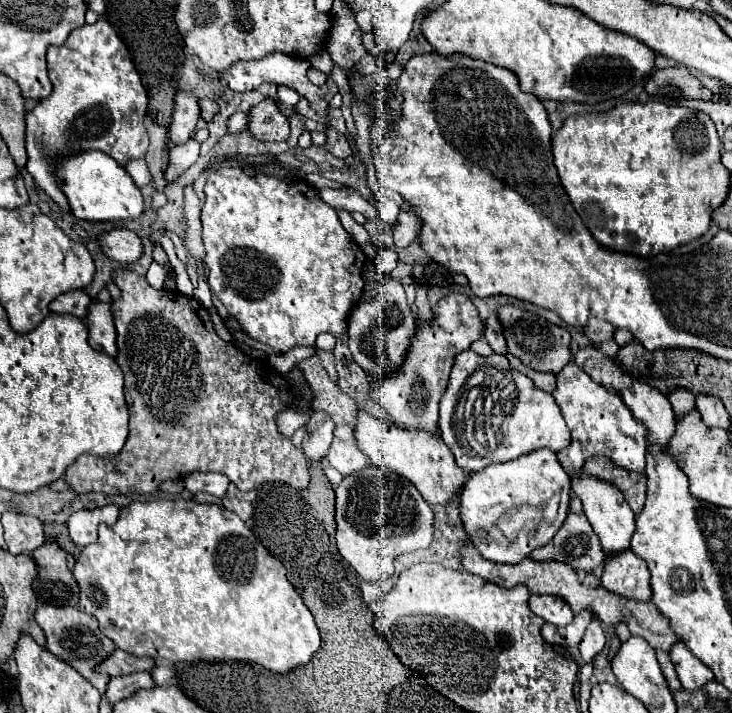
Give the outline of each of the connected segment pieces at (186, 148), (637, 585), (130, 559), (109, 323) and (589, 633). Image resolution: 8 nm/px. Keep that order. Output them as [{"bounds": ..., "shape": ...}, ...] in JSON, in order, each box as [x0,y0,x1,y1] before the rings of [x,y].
[{"bounds":[165,138,201,184],"shape":[[[191,138],[187,144],[183,144],[183,146],[173,146],[173,148],[171,148],[169,168],[165,170],[165,182],[167,182],[167,184],[177,182],[177,178],[197,162],[199,146],[201,146],[201,144]]]},{"bounds":[601,548,651,602],"shape":[[[627,548],[619,554],[605,558],[601,586],[621,598],[647,602],[651,598],[649,576],[651,574],[643,558],[639,558],[631,548]]]},{"bounds":[75,498,319,674],"shape":[[[153,498],[149,502],[131,502],[129,506],[121,508],[119,518],[113,526],[99,526],[97,542],[81,548],[81,554],[75,564],[75,580],[79,584],[79,608],[99,620],[99,628],[105,636],[109,636],[117,648],[123,648],[135,656],[151,656],[155,660],[171,660],[171,662],[191,662],[191,660],[245,660],[265,666],[271,672],[285,674],[293,668],[307,664],[311,656],[319,650],[319,630],[309,612],[303,604],[303,598],[295,592],[285,576],[285,566],[273,558],[253,536],[253,532],[245,526],[245,522],[225,506],[217,504],[199,504],[195,500],[167,500],[167,498]]]},{"bounds":[85,300,117,356],"shape":[[[93,300],[89,306],[89,314],[85,318],[85,324],[89,328],[89,344],[93,350],[105,352],[109,356],[117,354],[117,330],[111,316],[111,304]]]},{"bounds":[579,620,605,662],"shape":[[[593,620],[587,630],[585,630],[585,636],[579,644],[579,654],[581,654],[581,660],[583,662],[591,662],[605,646],[605,634],[601,630],[601,624],[599,620]]]}]

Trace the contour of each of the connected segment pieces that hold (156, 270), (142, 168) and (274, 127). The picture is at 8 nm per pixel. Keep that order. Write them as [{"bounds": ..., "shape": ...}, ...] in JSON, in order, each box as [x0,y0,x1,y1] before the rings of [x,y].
[{"bounds":[147,262,167,290],"shape":[[[153,262],[151,268],[149,268],[149,272],[147,272],[147,282],[149,282],[153,288],[161,290],[161,286],[163,286],[165,280],[167,280],[167,270],[165,270],[163,266],[159,266],[157,262]]]},{"bounds":[125,160,153,188],"shape":[[[145,160],[129,162],[129,164],[125,166],[125,170],[129,172],[129,176],[133,178],[133,182],[135,182],[139,188],[143,188],[143,186],[147,186],[147,184],[153,184],[153,176],[151,176]]]},{"bounds":[249,96,289,142],"shape":[[[267,96],[261,104],[257,104],[249,114],[251,114],[249,130],[255,134],[255,138],[267,142],[289,138],[287,116],[277,108],[271,96]]]}]

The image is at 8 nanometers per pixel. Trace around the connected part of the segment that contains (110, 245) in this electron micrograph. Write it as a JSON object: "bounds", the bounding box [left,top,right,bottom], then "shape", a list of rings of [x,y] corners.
{"bounds":[99,228,143,264],"shape":[[[117,228],[111,230],[107,234],[103,234],[99,238],[99,244],[103,248],[103,252],[121,262],[121,264],[131,264],[131,262],[139,262],[139,258],[143,256],[143,242],[141,238],[125,228]]]}

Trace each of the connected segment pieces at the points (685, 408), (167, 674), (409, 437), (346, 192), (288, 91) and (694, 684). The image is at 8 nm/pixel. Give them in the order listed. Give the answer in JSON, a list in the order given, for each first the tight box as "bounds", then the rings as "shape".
[{"bounds":[669,390,695,418],"shape":[[[677,390],[677,392],[673,392],[673,394],[669,396],[669,402],[671,402],[673,412],[675,412],[677,418],[681,418],[681,416],[689,414],[691,410],[695,410],[695,396],[693,396],[691,392],[687,392],[687,390]]]},{"bounds":[151,664,173,686],"shape":[[[159,664],[159,666],[155,666],[155,670],[151,672],[151,678],[153,678],[155,686],[165,686],[165,684],[169,684],[169,680],[173,678],[173,670],[167,668],[167,666],[163,666],[163,664]]]},{"bounds":[355,412,467,506],"shape":[[[359,412],[355,438],[359,442],[359,450],[369,456],[371,464],[393,470],[399,476],[407,478],[431,506],[447,506],[455,500],[455,496],[463,490],[467,482],[467,474],[455,464],[451,450],[447,450],[441,438],[437,440],[427,432],[401,430],[389,424],[387,420],[379,420],[365,412]]]},{"bounds":[331,186,377,220],"shape":[[[343,186],[343,188],[337,188],[333,190],[333,202],[331,206],[335,206],[337,210],[345,210],[345,212],[363,212],[367,220],[375,218],[377,212],[375,208],[359,194],[357,188],[351,188],[351,186]]]},{"bounds":[277,84,299,106],"shape":[[[279,84],[277,86],[277,94],[279,100],[281,100],[281,104],[285,104],[285,106],[295,106],[297,102],[299,102],[299,94],[297,94],[297,90],[295,88],[291,88],[291,86],[283,86],[283,84]]]},{"bounds":[669,644,713,690],"shape":[[[675,644],[669,652],[671,662],[675,664],[675,672],[679,676],[679,682],[685,690],[697,690],[703,684],[713,680],[711,670],[707,670],[707,666],[703,666],[703,662],[699,662],[683,644]]]}]

